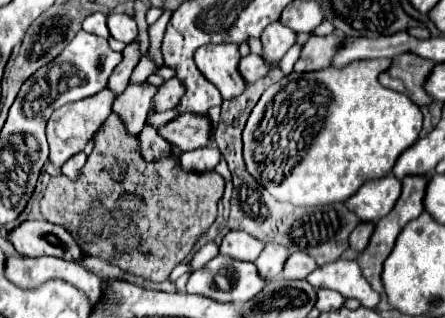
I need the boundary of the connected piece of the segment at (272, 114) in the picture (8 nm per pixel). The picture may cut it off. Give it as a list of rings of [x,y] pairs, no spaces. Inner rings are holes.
[[[360,59],[348,67],[328,67],[312,73],[290,73],[264,91],[250,113],[244,129],[244,161],[254,179],[258,179],[278,201],[312,207],[346,201],[362,183],[386,177],[396,159],[416,143],[422,129],[420,109],[404,95],[380,85],[380,73],[388,71],[392,59]]]

